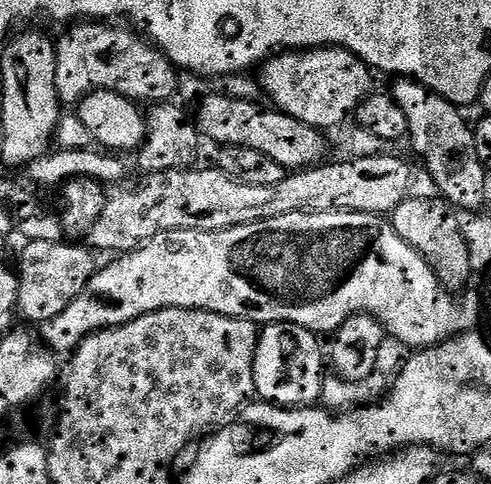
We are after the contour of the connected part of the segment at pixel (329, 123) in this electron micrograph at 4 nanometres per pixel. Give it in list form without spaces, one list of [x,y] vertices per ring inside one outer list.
[[[306,48],[303,50],[284,50],[273,54],[259,65],[258,88],[269,96],[271,107],[284,112],[290,118],[298,118],[298,122],[306,122],[306,126],[329,130],[336,128],[344,119],[351,117],[365,96],[373,91],[372,76],[368,65],[345,48]]]

